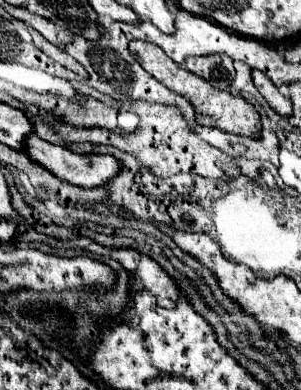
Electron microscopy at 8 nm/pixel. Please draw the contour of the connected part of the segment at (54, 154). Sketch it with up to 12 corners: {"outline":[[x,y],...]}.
{"outline":[[38,135],[26,153],[58,179],[102,187],[120,171],[110,155],[78,155]]}

